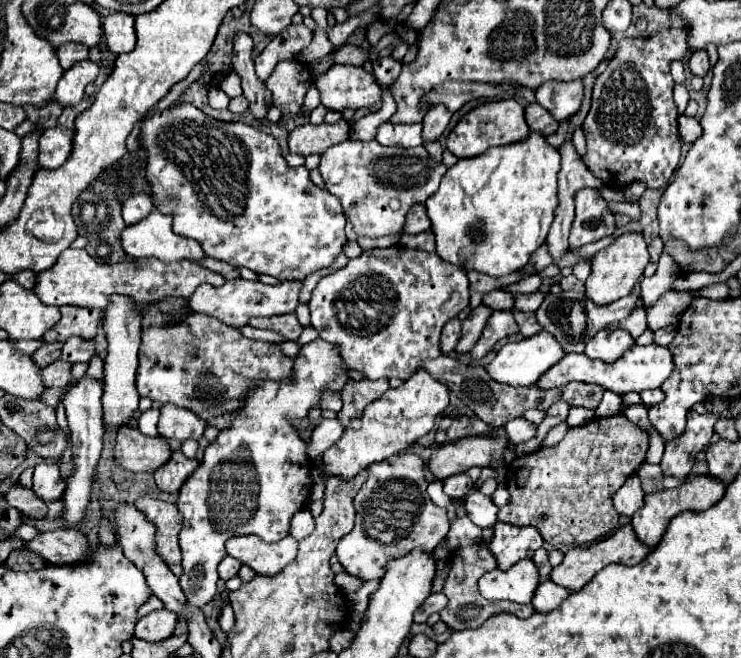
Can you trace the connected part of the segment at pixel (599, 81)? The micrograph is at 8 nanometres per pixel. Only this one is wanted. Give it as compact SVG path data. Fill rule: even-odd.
M666 28L646 38L628 36L618 42L608 68L596 78L592 108L582 124L586 136L584 164L608 188L626 188L632 182L662 188L670 182L682 146L678 110L672 100L674 78L670 74L670 62L684 60L686 52L688 42L686 30L682 28Z

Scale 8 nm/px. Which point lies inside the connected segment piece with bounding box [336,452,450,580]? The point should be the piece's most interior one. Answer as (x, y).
(394, 514)

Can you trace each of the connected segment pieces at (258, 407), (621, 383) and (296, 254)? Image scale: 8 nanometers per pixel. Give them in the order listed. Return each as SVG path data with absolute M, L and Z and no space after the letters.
M322 338L310 342L308 346L302 346L302 352L294 360L294 364L296 366L292 382L258 382L258 386L242 402L242 408L232 422L232 428L222 430L218 438L208 444L208 448L204 450L202 464L198 466L198 470L194 470L194 474L188 478L186 484L182 484L178 492L176 506L184 516L184 528L180 532L184 574L180 578L180 586L190 606L202 608L214 598L218 582L216 568L226 556L226 540L230 540L232 536L258 534L264 542L278 542L288 536L292 516L308 502L312 478L306 442L292 428L290 420L304 420L308 416L308 410L320 404L322 388L342 390L342 386L348 382L348 376L346 364L342 362L338 350L334 350L334 346L330 346L328 342L322 342Z
M634 344L622 358L618 358L616 364L590 360L586 354L564 354L564 358L556 362L556 366L546 370L546 374L538 378L536 386L540 390L550 390L570 382L586 382L586 384L598 384L604 390L612 390L616 394L628 394L628 392L642 392L648 388L660 388L660 384L670 376L672 370L674 370L674 362L670 358L668 348L656 344L648 344L648 346Z
M180 102L180 104L166 108L166 110L152 110L152 114L148 114L142 120L138 138L142 140L142 148L146 152L146 180L152 188L152 194L150 194L152 204L158 210L162 210L162 214L170 214L174 218L174 222L172 222L174 234L200 242L202 250L208 258L216 258L216 260L228 262L232 266L246 266L246 268L254 270L256 274L270 274L278 280L300 280L302 282L308 274L312 274L320 268L328 268L334 262L334 258L340 254L340 250L344 248L344 244L346 244L346 234L344 234L346 218L344 218L344 212L342 212L338 198L332 196L328 190L318 188L310 180L310 172L306 166L298 166L298 168L288 166L280 154L278 142L270 134L264 134L264 132L260 132L260 130L256 130L244 122L220 122L220 120L208 118L204 112L194 108L192 104Z

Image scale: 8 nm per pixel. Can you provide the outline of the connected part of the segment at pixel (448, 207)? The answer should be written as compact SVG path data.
M534 132L530 134L530 138L528 138L526 142L506 144L506 146L498 146L498 148L494 146L494 148L490 148L486 154L482 154L482 156L474 156L474 158L468 158L468 160L458 160L458 162L456 162L452 168L448 168L448 172L444 174L442 184L440 184L440 190L438 190L432 198L426 200L426 214L428 214L430 222L432 222L432 232L434 232L434 236L436 236L436 254L438 254L442 260L446 260L446 262L450 262L450 264L454 264L454 266L460 266L460 268L464 268L464 270L476 270L476 272L482 272L482 274L488 274L488 276L494 276L494 278L504 276L504 274L512 274L512 272L516 272L516 270L522 270L522 268L526 266L526 262L530 260L532 252L546 240L548 230L550 230L550 226L552 226L554 208L556 208L556 204L558 204L558 196L556 196L556 194L558 194L558 192L556 192L556 188L558 188L558 172L560 172L560 152L558 152L556 148L548 146L542 134L534 134Z

